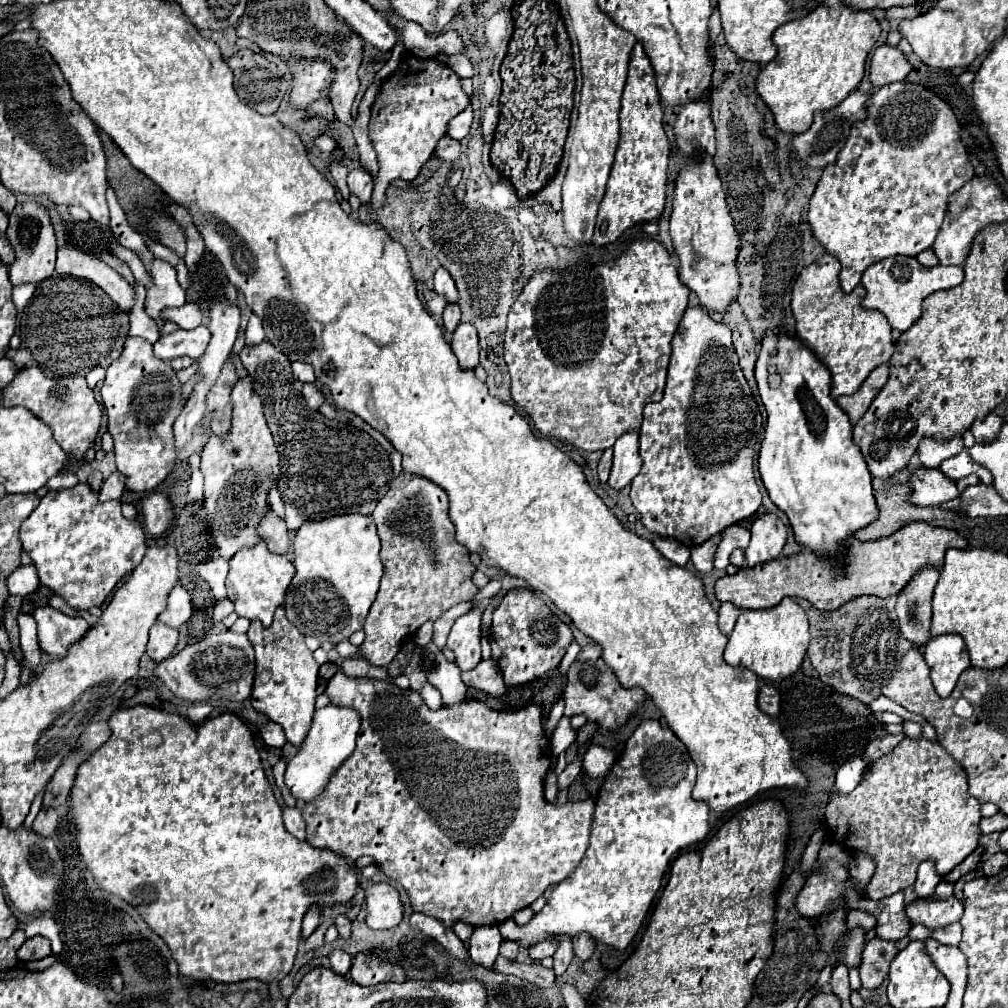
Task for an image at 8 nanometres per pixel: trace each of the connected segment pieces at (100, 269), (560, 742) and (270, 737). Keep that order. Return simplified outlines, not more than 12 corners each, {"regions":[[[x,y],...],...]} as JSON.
{"regions":[[[60,247],[58,275],[102,287],[124,311],[134,289],[96,255]],[[562,717],[552,735],[552,751],[560,755],[574,743],[578,729]],[[278,723],[260,725],[260,735],[270,747],[286,743],[284,731]]]}

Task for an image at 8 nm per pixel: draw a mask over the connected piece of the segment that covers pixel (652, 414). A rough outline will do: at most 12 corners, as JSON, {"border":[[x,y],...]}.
{"border":[[686,307],[630,499],[692,549],[762,505],[730,329]]}

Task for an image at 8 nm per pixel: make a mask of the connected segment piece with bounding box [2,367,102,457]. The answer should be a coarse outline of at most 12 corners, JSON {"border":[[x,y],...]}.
{"border":[[22,369],[4,407],[50,425],[68,457],[82,457],[102,409],[84,377]]}

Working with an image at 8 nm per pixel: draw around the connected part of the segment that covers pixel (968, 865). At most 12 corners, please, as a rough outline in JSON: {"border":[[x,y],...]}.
{"border":[[978,847],[943,880],[955,883],[965,874],[976,870],[984,853]]}

